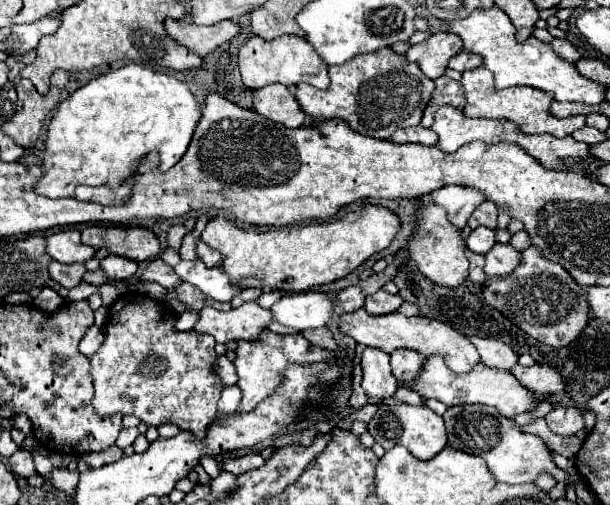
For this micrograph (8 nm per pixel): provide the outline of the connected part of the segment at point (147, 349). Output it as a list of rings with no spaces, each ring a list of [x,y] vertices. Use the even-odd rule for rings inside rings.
[[[126,292],[118,298],[108,312],[106,324],[106,340],[90,358],[92,364],[92,380],[94,380],[94,408],[98,414],[134,414],[142,422],[150,426],[160,424],[176,424],[182,430],[204,436],[206,426],[218,414],[218,400],[226,384],[214,372],[216,366],[216,340],[208,334],[200,334],[196,330],[180,332],[176,328],[176,316],[164,304],[148,298],[140,292]]]

